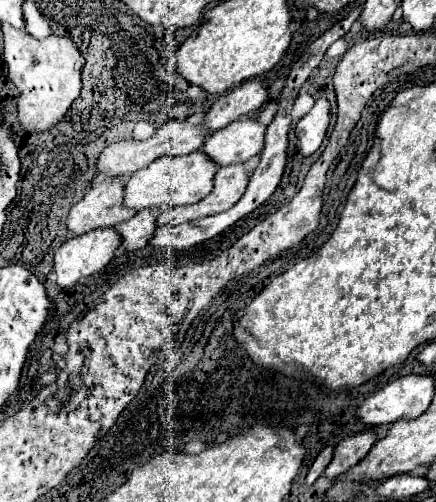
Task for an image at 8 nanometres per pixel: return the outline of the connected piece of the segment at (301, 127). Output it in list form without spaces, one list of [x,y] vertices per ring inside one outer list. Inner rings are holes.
[[[320,98],[316,100],[314,108],[296,124],[294,132],[298,138],[300,154],[304,158],[308,158],[320,148],[320,144],[324,142],[326,130],[328,130],[328,122],[330,122],[330,104],[328,100]]]

